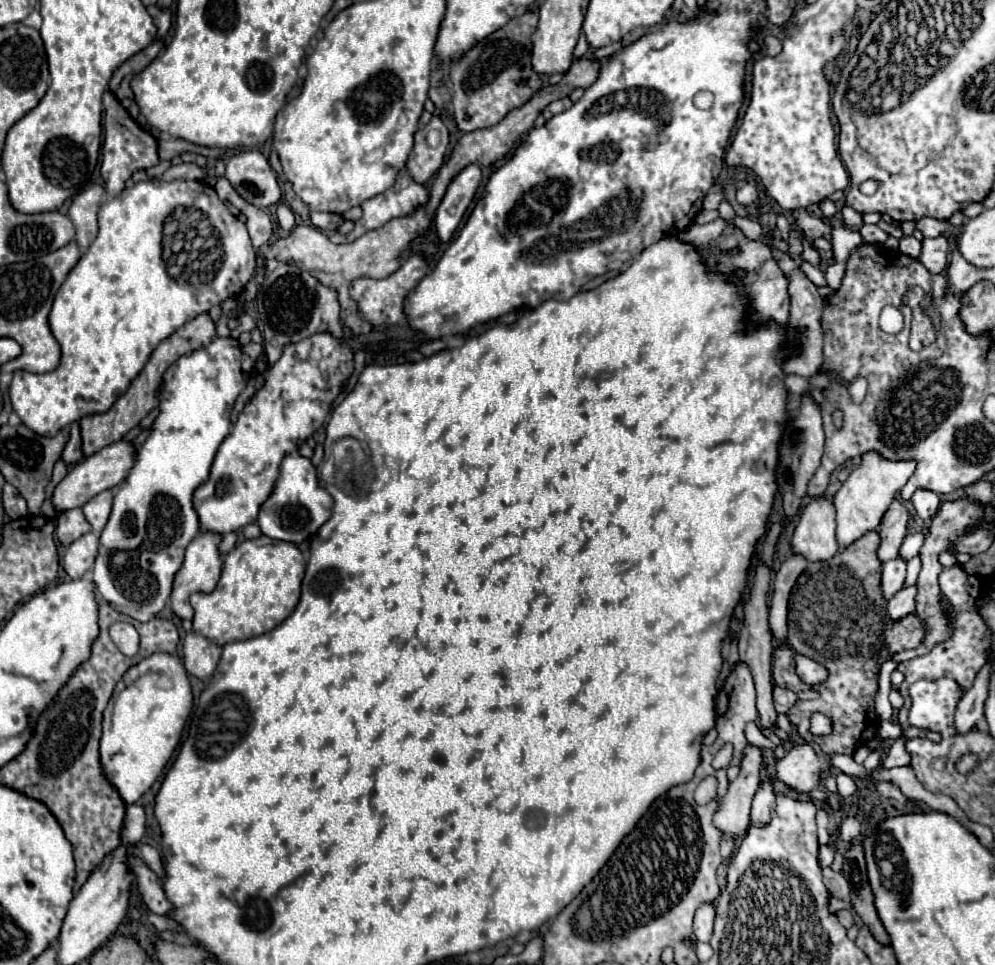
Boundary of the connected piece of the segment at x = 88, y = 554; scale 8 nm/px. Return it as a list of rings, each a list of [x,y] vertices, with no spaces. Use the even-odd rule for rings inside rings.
[[[85,533],[67,547],[67,553],[63,557],[63,567],[71,575],[71,579],[79,579],[85,571],[93,567],[97,555],[97,541],[99,537],[95,533]]]

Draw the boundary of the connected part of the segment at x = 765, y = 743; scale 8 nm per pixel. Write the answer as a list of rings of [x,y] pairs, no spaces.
[[[751,721],[751,723],[747,723],[747,727],[745,727],[745,737],[747,737],[747,741],[751,743],[751,745],[757,745],[757,747],[767,747],[767,749],[775,749],[775,745],[771,743],[771,740],[763,735],[763,731]]]

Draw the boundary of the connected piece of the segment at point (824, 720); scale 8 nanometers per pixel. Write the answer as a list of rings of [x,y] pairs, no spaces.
[[[813,713],[809,733],[815,737],[823,737],[823,735],[829,735],[831,731],[833,731],[833,721],[823,713]]]

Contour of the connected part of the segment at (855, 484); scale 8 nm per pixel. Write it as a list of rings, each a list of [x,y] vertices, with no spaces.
[[[877,453],[863,455],[857,469],[851,471],[847,481],[841,485],[841,489],[835,493],[835,521],[837,521],[837,543],[839,549],[849,547],[855,539],[863,537],[867,531],[873,531],[879,527],[883,513],[899,493],[899,489],[909,481],[909,477],[915,471],[915,461],[887,461]]]

